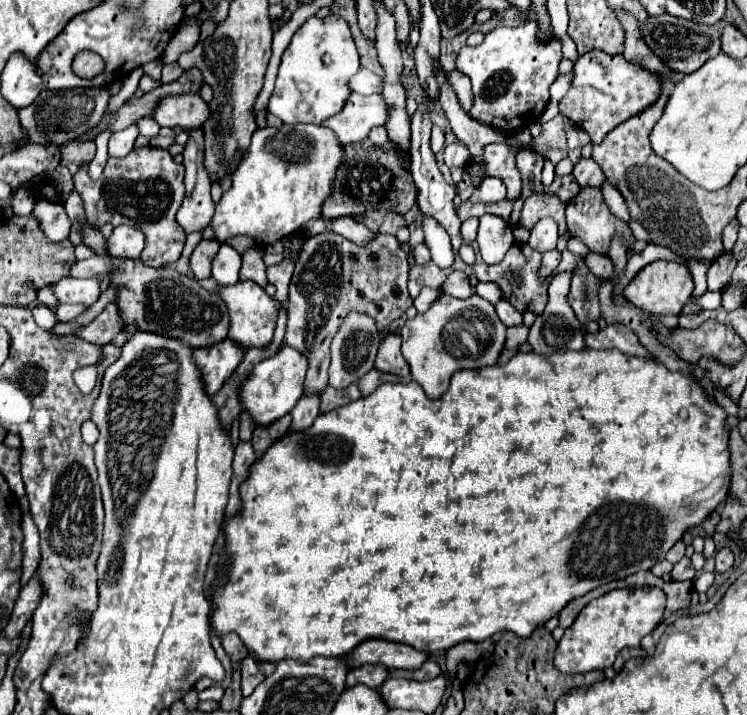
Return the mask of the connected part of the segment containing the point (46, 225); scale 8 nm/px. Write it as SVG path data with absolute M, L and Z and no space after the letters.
M39 200L35 204L33 214L41 220L41 228L51 242L63 242L65 238L69 238L71 220L67 218L65 208L61 204L55 204L49 200Z

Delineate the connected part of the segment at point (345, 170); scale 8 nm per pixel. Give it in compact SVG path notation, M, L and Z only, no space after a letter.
M369 140L347 144L339 172L335 174L335 190L331 198L323 202L323 218L337 216L359 216L373 210L391 210L395 214L405 214L415 204L415 184L409 172L401 168L401 162L391 146L373 144Z

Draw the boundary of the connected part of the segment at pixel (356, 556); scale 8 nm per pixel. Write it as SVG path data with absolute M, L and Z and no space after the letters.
M581 350L581 352L565 352L565 354L551 354L551 356L539 356L535 352L523 354L517 352L507 364L503 366L487 366L487 368L479 368L479 370L459 370L453 374L449 390L437 398L431 400L425 396L423 388L417 382L397 382L397 384L381 384L375 392L371 392L365 398L359 398L347 406L341 406L339 410L327 412L327 414L319 414L315 424L311 428L307 428L305 432L297 432L297 434L289 434L283 436L281 440L275 442L275 446L271 446L265 456L261 460L257 460L251 466L251 476L247 482L243 482L243 490L241 490L241 500L243 500L243 510L237 518L231 518L227 522L223 522L223 530L225 530L225 538L227 538L227 546L225 552L231 556L231 568L227 570L229 574L229 582L223 588L217 588L213 592L213 602L215 602L215 610L211 614L211 626L219 636L225 636L227 632L237 632L243 640L243 644L255 652L257 660L265 660L265 662L281 662L287 658L293 660L311 660L313 656L339 657L349 654L353 648L369 638L383 638L383 640L391 640L391 642L401 642L407 646L413 646L415 650L421 652L439 652L439 650L449 650L451 646L459 644L459 642L483 642L485 638L491 638L497 632L509 630L513 634L517 634L519 638L529 638L539 626L543 626L551 616L559 614L563 610L563 606L567 602L571 602L577 596L587 594L589 590L607 584L611 580L621 580L627 578L639 570L651 570L651 566L655 566L657 562L665 560L667 550L671 550L671 546L675 542L679 542L683 538L683 534L699 524L703 524L705 518L709 518L715 508L719 504L725 502L727 492L729 492L729 484L731 484L731 464L729 464L729 430L725 428L725 418L727 412L719 406L719 402L715 398L709 398L705 388L701 386L701 382L695 382L695 378L685 376L681 372L669 372L663 364L655 362L655 360L647 360L647 358L631 358L619 350Z

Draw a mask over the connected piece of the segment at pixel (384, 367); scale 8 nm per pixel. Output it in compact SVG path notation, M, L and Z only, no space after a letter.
M389 334L381 342L377 358L375 358L375 368L387 374L409 378L409 366L405 358L401 356L401 336L399 334Z

